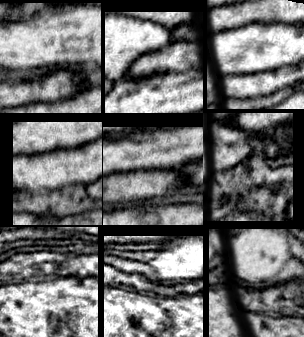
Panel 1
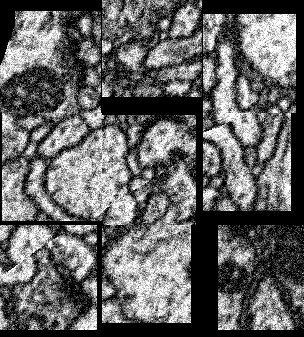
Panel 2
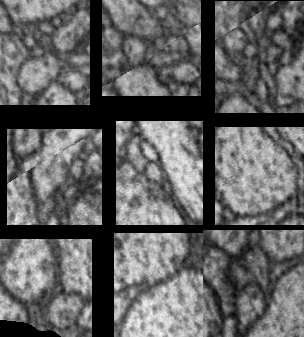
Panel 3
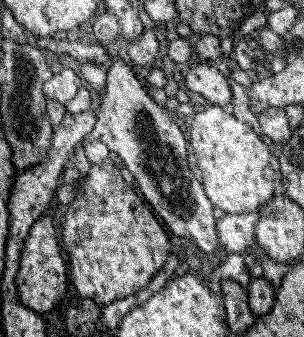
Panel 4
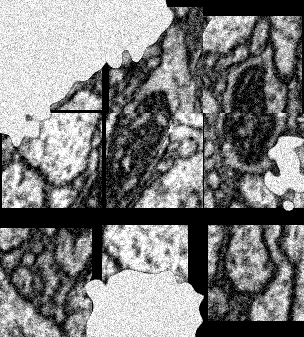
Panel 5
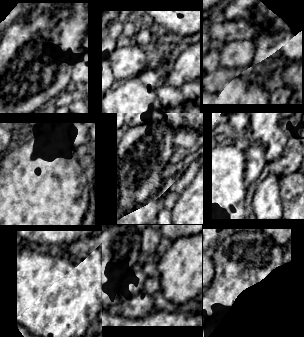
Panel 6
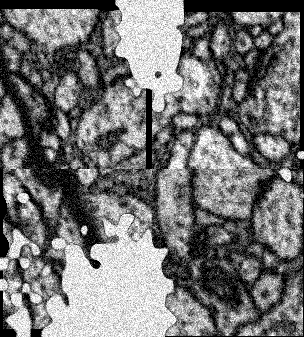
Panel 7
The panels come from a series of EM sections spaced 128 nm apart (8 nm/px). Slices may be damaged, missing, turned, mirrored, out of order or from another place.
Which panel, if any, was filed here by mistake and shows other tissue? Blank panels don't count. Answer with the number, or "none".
1

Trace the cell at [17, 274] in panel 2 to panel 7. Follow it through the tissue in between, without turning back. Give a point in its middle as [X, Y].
[279, 216]

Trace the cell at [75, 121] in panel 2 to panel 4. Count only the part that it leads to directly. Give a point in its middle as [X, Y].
[274, 121]

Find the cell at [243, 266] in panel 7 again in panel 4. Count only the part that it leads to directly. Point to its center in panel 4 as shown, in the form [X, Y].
[240, 318]

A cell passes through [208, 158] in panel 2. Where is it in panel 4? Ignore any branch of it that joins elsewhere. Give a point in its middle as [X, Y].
[96, 152]

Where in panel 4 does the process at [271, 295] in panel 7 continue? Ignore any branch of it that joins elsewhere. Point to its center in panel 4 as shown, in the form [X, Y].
[261, 293]

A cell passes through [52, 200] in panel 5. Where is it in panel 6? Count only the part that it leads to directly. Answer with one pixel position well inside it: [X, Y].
[150, 238]

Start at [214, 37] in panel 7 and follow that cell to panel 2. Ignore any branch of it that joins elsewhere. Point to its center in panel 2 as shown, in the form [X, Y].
[130, 56]

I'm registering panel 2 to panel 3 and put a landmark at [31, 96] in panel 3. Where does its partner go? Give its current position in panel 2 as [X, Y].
[243, 136]

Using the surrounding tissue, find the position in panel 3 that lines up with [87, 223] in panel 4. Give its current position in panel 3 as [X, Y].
[96, 210]

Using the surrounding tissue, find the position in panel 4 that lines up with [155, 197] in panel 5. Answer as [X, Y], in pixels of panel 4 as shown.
[130, 199]

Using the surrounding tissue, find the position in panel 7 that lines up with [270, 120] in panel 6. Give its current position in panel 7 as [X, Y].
[212, 90]

